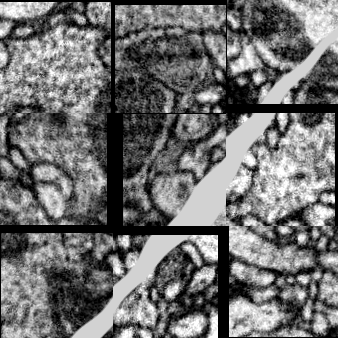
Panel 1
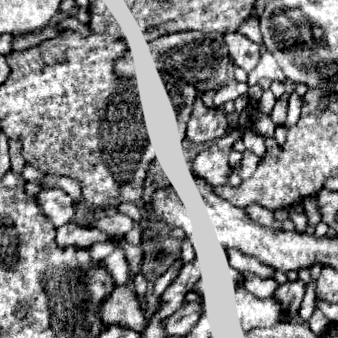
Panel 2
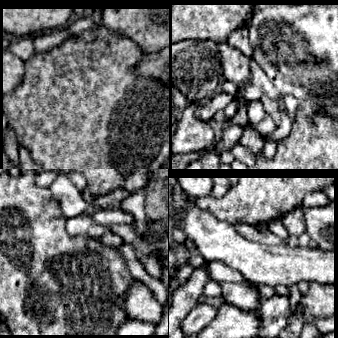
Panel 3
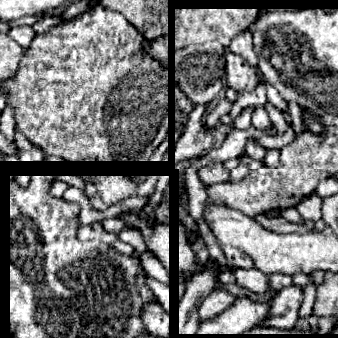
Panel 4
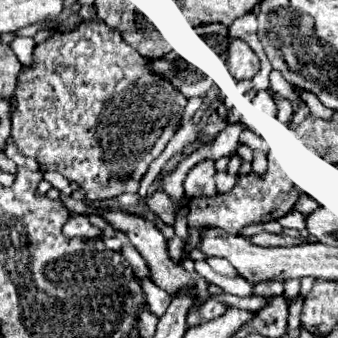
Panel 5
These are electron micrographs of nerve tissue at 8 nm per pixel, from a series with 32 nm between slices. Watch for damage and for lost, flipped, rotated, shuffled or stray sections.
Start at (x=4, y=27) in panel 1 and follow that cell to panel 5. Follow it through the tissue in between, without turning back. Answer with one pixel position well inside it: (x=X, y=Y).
(x=23, y=48)

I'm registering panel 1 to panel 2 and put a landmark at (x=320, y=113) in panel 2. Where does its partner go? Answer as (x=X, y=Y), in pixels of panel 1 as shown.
(x=311, y=123)

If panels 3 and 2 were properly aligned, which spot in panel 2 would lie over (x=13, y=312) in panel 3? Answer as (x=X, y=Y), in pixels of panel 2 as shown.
(x=1, y=320)

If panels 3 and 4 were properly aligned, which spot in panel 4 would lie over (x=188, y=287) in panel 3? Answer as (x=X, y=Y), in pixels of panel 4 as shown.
(x=203, y=274)

